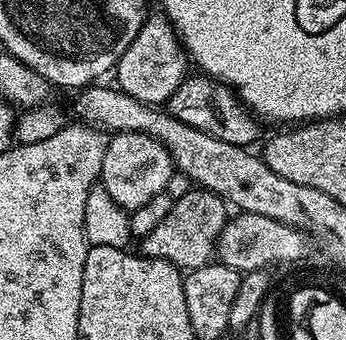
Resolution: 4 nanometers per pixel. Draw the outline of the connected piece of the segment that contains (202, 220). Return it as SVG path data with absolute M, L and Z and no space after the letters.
M193 187L182 198L173 200L170 215L144 237L139 238L138 249L143 256L166 259L181 271L197 269L209 264L216 251L216 240L230 219L230 209L224 200L208 189Z

